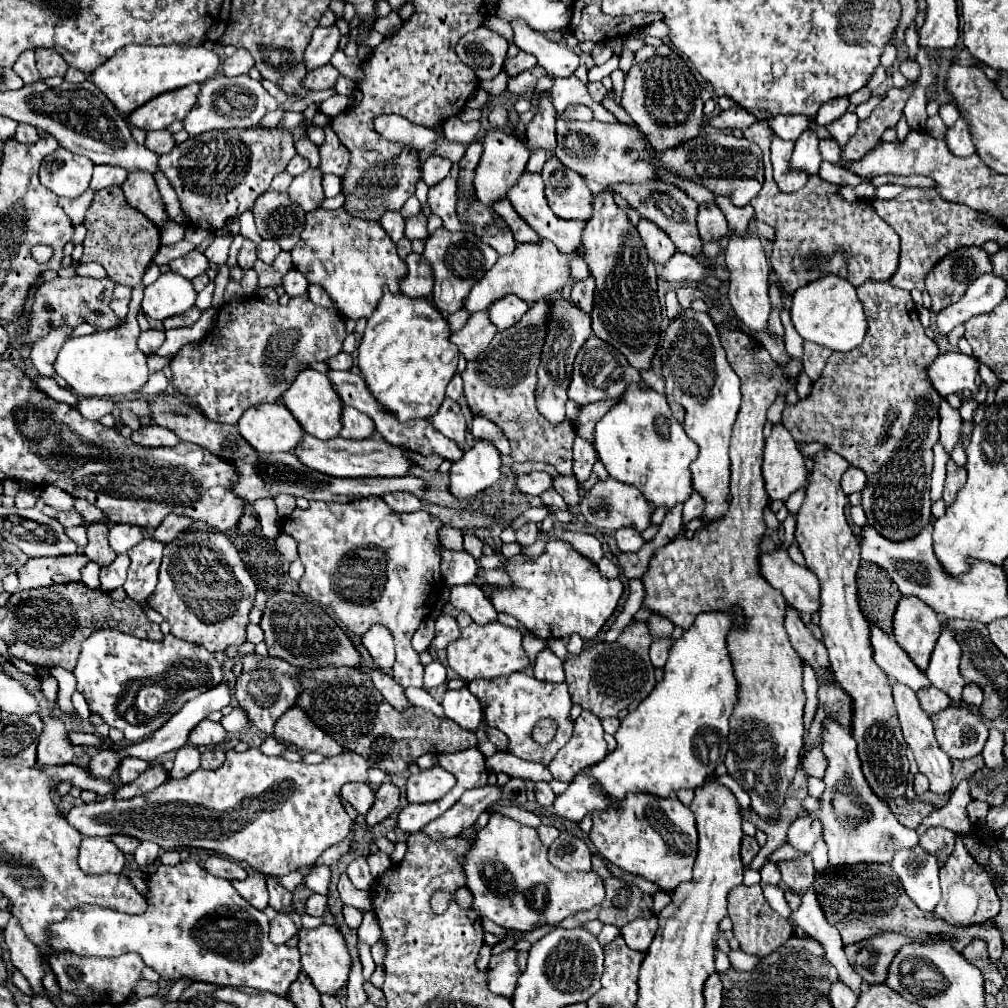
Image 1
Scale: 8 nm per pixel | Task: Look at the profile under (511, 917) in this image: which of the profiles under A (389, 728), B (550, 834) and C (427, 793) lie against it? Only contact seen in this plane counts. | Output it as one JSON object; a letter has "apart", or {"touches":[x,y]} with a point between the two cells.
{"A":"apart","B":{"touches":[540,839]},"C":"apart"}

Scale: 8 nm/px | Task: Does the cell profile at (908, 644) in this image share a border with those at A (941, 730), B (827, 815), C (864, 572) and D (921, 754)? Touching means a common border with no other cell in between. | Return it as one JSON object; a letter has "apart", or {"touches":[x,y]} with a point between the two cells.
{"A":"apart","B":"apart","C":{"touches":[894,614]},"D":"apart"}

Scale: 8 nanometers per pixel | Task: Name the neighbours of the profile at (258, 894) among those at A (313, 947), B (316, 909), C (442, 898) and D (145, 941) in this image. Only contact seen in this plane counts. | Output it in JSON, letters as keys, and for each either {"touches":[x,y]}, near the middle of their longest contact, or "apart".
{"A":"apart","B":"apart","C":"apart","D":{"touches":[244,898]}}

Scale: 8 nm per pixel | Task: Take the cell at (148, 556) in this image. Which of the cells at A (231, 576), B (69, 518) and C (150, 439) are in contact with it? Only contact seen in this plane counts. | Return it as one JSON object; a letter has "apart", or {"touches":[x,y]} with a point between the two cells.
{"A":{"touches":[157,573]},"B":"apart","C":"apart"}

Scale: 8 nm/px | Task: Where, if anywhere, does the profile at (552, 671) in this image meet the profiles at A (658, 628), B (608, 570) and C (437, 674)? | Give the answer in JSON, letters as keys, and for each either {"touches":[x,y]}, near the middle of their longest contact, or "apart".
{"A":"apart","B":"apart","C":"apart"}

